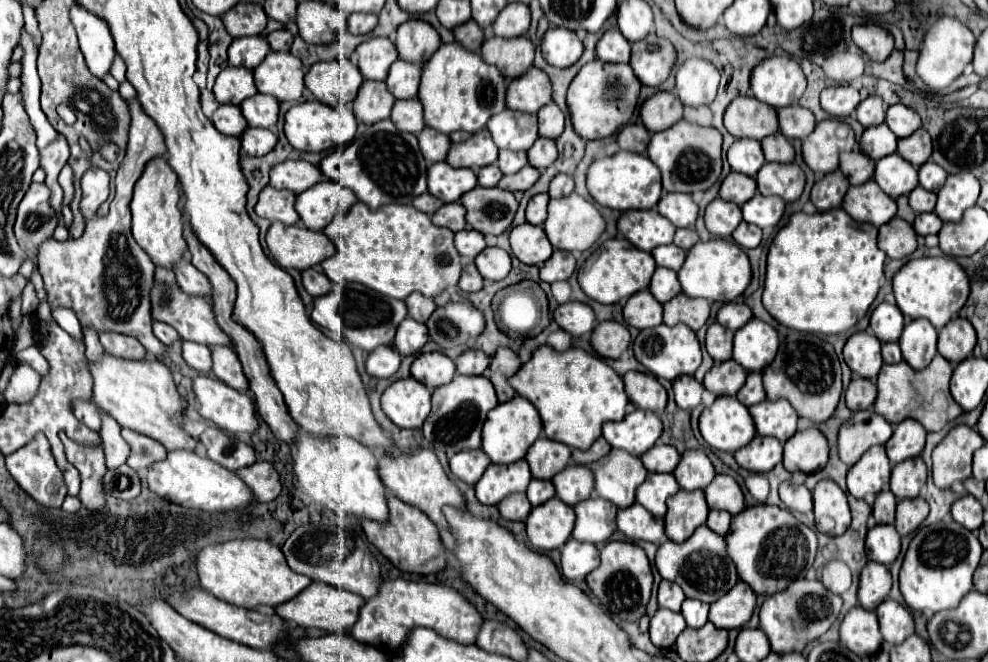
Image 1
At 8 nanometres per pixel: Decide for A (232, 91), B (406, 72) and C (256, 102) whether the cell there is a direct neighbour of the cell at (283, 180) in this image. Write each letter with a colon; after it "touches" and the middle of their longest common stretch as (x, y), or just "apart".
A: apart
B: apart
C: apart

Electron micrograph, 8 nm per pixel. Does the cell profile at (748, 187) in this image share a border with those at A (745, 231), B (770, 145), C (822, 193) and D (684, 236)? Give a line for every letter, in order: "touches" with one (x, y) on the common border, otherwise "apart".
A: apart
B: apart
C: apart
D: apart

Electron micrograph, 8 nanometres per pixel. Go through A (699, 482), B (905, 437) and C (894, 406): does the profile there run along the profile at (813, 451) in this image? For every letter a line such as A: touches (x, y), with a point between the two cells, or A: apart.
A: apart
B: apart
C: apart

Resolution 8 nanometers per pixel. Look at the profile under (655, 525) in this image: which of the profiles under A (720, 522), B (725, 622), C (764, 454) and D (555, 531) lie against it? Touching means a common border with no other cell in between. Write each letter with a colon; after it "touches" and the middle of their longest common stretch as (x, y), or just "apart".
A: apart
B: apart
C: apart
D: apart

